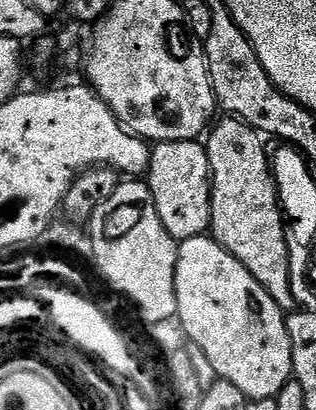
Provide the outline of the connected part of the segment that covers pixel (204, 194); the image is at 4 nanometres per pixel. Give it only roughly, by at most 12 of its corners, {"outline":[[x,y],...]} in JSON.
{"outline":[[205,143],[150,149],[150,193],[176,242],[210,232]]}

